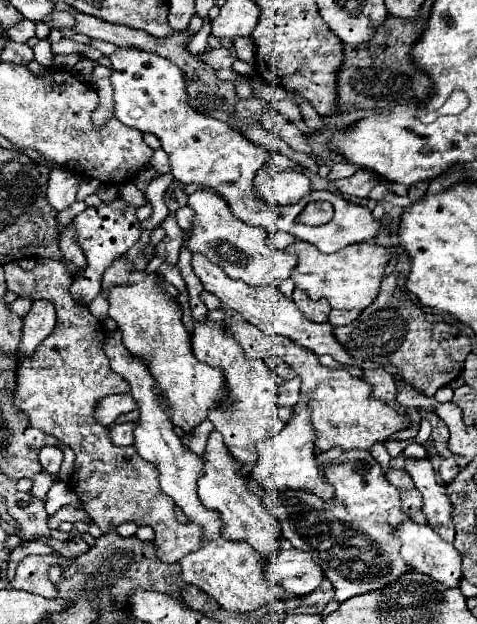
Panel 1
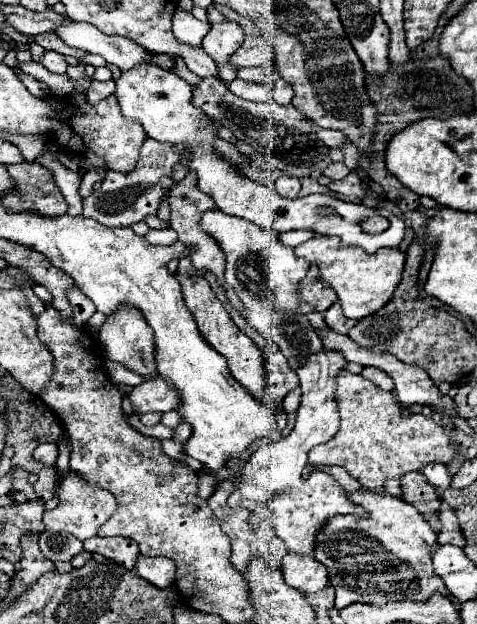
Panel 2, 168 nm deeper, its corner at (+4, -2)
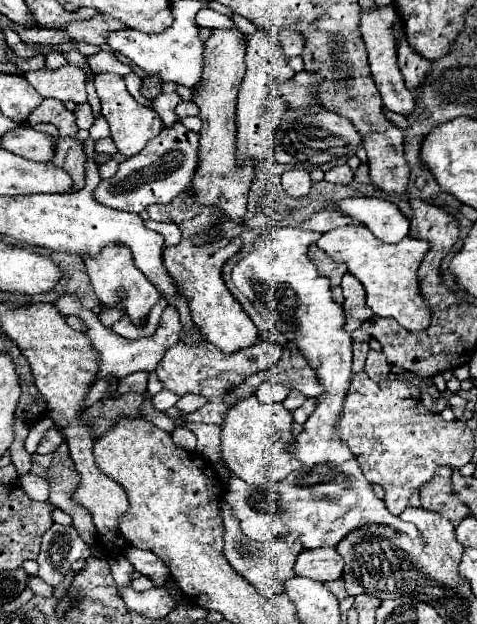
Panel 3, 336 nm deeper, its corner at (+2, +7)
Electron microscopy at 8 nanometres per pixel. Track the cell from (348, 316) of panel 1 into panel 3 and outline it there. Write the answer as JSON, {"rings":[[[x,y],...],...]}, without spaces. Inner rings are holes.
{"rings":[[[345,273],[341,281],[341,289],[345,295],[345,303],[343,303],[345,319],[347,319],[345,329],[351,333],[359,329],[367,319],[371,319],[373,313],[365,303],[365,289],[357,277],[353,277],[351,273]]]}

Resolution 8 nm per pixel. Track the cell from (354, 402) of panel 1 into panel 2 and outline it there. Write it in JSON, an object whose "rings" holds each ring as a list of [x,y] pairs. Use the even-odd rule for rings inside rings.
{"rings":[[[347,370],[339,372],[339,376],[335,378],[337,384],[337,394],[335,394],[335,402],[339,408],[339,430],[337,434],[325,442],[323,446],[315,446],[309,452],[309,464],[315,466],[315,470],[321,470],[323,466],[343,466],[347,468],[347,472],[361,482],[361,486],[365,486],[367,490],[373,492],[381,492],[385,490],[383,482],[385,478],[401,478],[407,472],[419,470],[421,466],[429,464],[429,462],[449,462],[455,456],[455,446],[451,442],[451,438],[445,434],[443,426],[439,426],[433,418],[425,418],[423,414],[411,414],[411,416],[403,416],[403,408],[397,402],[397,398],[393,398],[393,392],[381,390],[379,386],[375,386],[371,380],[365,380],[357,374],[351,374]]]}

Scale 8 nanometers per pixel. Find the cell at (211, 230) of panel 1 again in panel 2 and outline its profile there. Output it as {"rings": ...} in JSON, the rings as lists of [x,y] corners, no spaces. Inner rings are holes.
{"rings":[[[213,208],[207,210],[203,214],[201,220],[201,230],[205,234],[209,234],[225,252],[227,258],[227,266],[225,266],[225,280],[229,282],[229,286],[233,286],[241,298],[241,302],[245,304],[245,318],[247,322],[257,328],[267,340],[273,340],[279,350],[285,354],[289,366],[297,372],[299,376],[299,386],[301,386],[301,404],[297,408],[297,420],[293,430],[289,432],[289,436],[269,442],[265,446],[261,446],[257,452],[253,452],[253,456],[249,458],[249,462],[243,468],[241,474],[241,482],[239,486],[233,490],[233,496],[229,498],[229,506],[237,506],[243,504],[245,508],[249,508],[253,512],[253,526],[257,526],[257,522],[261,522],[263,518],[271,518],[275,522],[275,528],[279,532],[279,538],[285,542],[289,552],[297,552],[297,554],[311,554],[313,552],[313,538],[317,534],[317,530],[327,522],[327,518],[331,518],[333,514],[355,514],[355,516],[365,516],[365,510],[353,502],[347,500],[347,492],[339,486],[337,480],[333,480],[329,474],[325,472],[313,472],[307,464],[307,454],[313,446],[327,442],[335,432],[337,432],[337,406],[335,406],[335,382],[333,378],[343,370],[345,362],[341,358],[341,354],[333,354],[333,350],[325,350],[321,346],[319,336],[315,334],[315,330],[311,328],[309,320],[297,312],[297,284],[301,282],[301,278],[307,274],[309,270],[309,262],[305,262],[303,258],[297,258],[293,254],[293,248],[287,248],[279,242],[279,234],[277,232],[267,232],[261,230],[259,226],[251,224],[249,220],[243,218],[235,218],[235,216],[227,216],[221,210]]]}

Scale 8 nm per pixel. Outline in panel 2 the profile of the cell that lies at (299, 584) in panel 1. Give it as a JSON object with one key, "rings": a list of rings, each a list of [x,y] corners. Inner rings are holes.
{"rings":[[[289,552],[283,558],[281,572],[285,582],[303,594],[317,592],[329,584],[329,572],[325,570],[325,566],[321,566],[321,562],[317,562],[309,554]]]}

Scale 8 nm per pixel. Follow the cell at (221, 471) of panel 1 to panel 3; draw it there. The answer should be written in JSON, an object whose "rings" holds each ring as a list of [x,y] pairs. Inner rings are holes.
{"rings":[[[221,503],[221,517],[225,523],[225,549],[223,555],[227,557],[229,565],[243,577],[247,579],[261,595],[265,597],[275,597],[283,593],[285,581],[295,577],[293,565],[297,561],[297,555],[303,551],[303,545],[293,543],[287,545],[283,539],[273,539],[267,543],[259,543],[259,541],[251,541],[249,537],[245,537],[245,533],[239,527],[239,519],[229,511],[231,507],[227,503]]]}

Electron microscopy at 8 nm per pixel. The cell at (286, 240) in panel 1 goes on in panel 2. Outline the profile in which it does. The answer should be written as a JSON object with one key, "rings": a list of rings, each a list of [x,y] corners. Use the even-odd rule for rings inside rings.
{"rings":[[[291,230],[291,232],[279,234],[281,242],[283,242],[285,246],[289,246],[289,248],[295,248],[295,246],[299,246],[301,242],[307,242],[311,236],[313,236],[311,230]]]}

